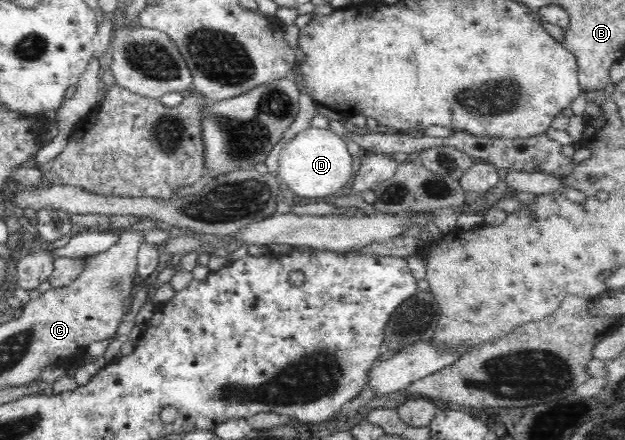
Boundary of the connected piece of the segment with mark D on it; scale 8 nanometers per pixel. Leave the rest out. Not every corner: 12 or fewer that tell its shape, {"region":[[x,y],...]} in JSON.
{"region":[[310,126],[285,141],[277,173],[329,199],[352,177],[348,142]]}

